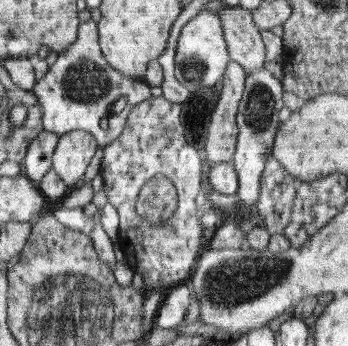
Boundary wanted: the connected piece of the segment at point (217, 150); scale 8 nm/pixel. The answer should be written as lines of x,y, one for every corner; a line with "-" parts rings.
229,61
223,77
223,89
207,129
205,154
212,165
232,161
235,154
238,141
236,115
246,90
246,75
239,63

